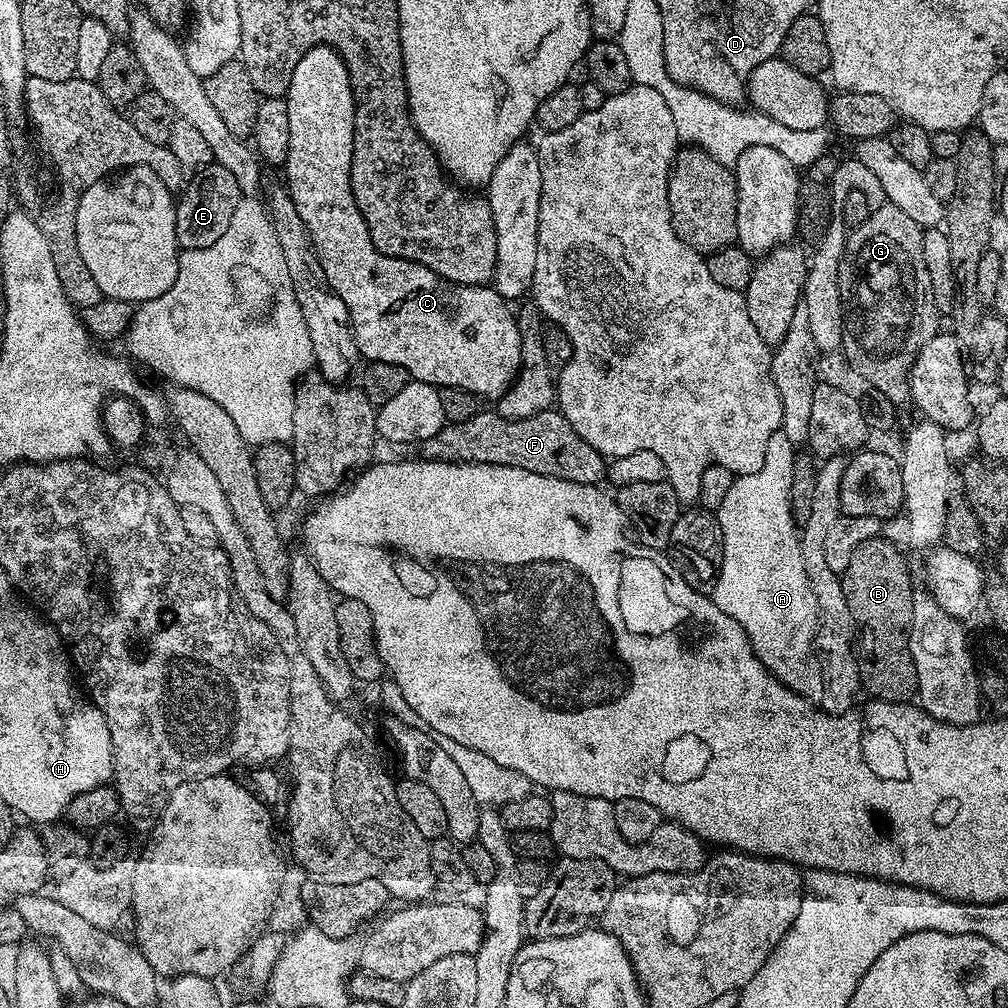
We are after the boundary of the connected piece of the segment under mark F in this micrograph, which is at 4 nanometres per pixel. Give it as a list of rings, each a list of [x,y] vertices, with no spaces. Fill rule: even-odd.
[[[494,410],[477,411],[466,422],[445,423],[434,438],[422,441],[423,459],[455,464],[497,464],[530,470],[546,478],[562,478],[566,482],[599,485],[606,476],[606,458],[586,438],[578,438],[578,430],[566,422],[559,410],[539,412],[530,418],[511,420]]]

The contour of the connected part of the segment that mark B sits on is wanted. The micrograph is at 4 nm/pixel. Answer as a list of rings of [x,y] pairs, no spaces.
[[[883,537],[866,540],[850,554],[850,566],[842,573],[842,583],[846,594],[846,606],[850,606],[850,612],[855,613],[856,620],[861,625],[861,635],[864,647],[860,655],[860,682],[866,686],[869,697],[878,700],[895,700],[904,702],[913,695],[916,687],[916,671],[914,670],[914,658],[910,654],[908,645],[908,631],[912,625],[912,576],[908,573],[908,564],[904,556]]]

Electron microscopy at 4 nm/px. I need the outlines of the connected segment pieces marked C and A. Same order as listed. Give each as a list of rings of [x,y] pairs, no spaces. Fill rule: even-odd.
[[[319,44],[310,50],[306,50],[306,54],[302,54],[298,66],[294,66],[294,74],[290,78],[286,99],[288,101],[288,113],[290,114],[290,150],[288,151],[288,162],[286,165],[286,171],[288,171],[286,189],[293,198],[294,206],[297,207],[298,215],[302,218],[302,222],[305,223],[306,230],[309,231],[309,236],[312,239],[313,246],[316,248],[317,256],[321,260],[323,270],[326,272],[327,281],[333,290],[337,292],[342,302],[345,303],[346,310],[349,311],[349,322],[352,324],[353,337],[357,342],[359,355],[368,362],[377,360],[378,362],[390,362],[394,366],[402,366],[408,371],[411,379],[421,380],[427,384],[435,384],[439,389],[461,388],[471,392],[477,398],[483,398],[483,396],[499,398],[503,396],[505,390],[515,382],[516,375],[520,369],[520,363],[522,362],[522,350],[520,349],[522,346],[522,334],[518,330],[517,313],[514,311],[513,305],[505,300],[503,296],[496,293],[495,288],[491,286],[483,284],[455,284],[438,274],[434,274],[434,270],[430,270],[418,262],[382,254],[374,246],[374,242],[370,238],[370,230],[358,210],[358,202],[354,202],[354,194],[350,186],[350,162],[352,161],[352,147],[354,146],[356,103],[354,102],[354,94],[350,86],[350,74],[346,70],[346,62],[342,62],[339,54],[325,44]]]
[[[781,430],[766,445],[766,459],[762,462],[762,470],[754,470],[754,474],[736,476],[733,479],[726,494],[726,502],[722,502],[722,506],[716,511],[716,521],[722,530],[724,553],[720,577],[712,585],[710,595],[718,610],[730,614],[730,618],[734,618],[734,622],[738,622],[742,630],[746,630],[752,648],[762,663],[790,690],[810,700],[820,694],[820,680],[812,674],[812,668],[806,660],[813,617],[818,609],[814,590],[810,590],[810,578],[806,578],[806,566],[802,562],[798,525],[792,518],[792,479],[797,455],[797,449],[790,438],[786,438]]]

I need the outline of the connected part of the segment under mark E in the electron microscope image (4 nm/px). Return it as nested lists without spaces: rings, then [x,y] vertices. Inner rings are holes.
[[[215,162],[207,164],[187,181],[176,200],[176,243],[181,249],[214,246],[214,242],[226,234],[226,226],[230,226],[230,217],[241,195],[234,174],[230,174],[226,166]]]

